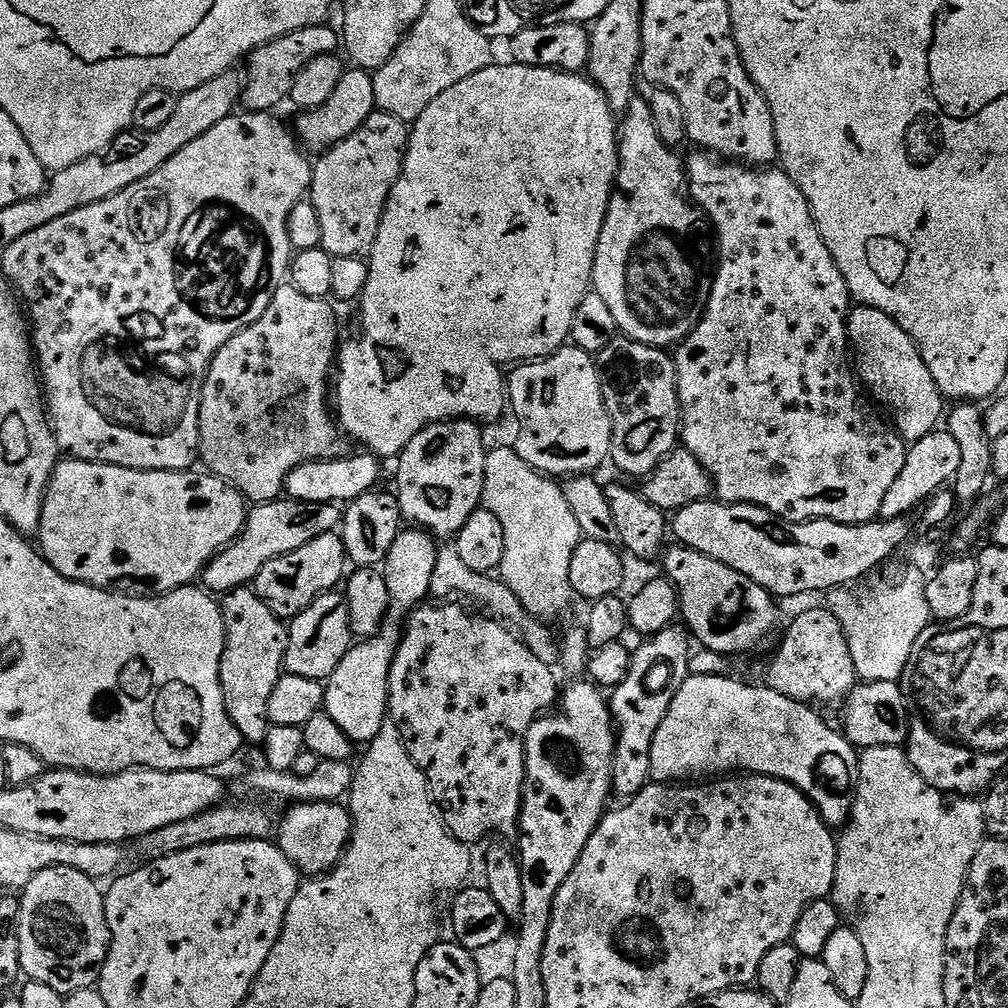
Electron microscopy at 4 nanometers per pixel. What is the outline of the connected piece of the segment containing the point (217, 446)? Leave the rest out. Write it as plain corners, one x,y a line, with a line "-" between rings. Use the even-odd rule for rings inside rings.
286,282
276,291
270,306
266,306
266,314
262,314
262,318
258,318
258,322
254,322
246,330
234,334
234,338
230,338
230,342
226,342
222,350
218,350
206,374
206,382
200,395
200,456
202,464
204,460
203,467
211,475
222,478
228,484
233,484
244,495
245,501
253,505
267,504
270,500
281,499
288,475
296,467
310,463
312,460
330,460
339,457
345,451
341,429
330,411
330,377
333,375
334,365
338,360
336,312
330,305
328,300
310,298
302,294
302,290
298,290
291,282

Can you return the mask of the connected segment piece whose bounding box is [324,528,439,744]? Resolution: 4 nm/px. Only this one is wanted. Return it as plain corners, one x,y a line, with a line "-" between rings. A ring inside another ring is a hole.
406,528
400,532
382,565
391,602
383,625
378,634
351,646
325,683
324,710
354,744
371,743
388,718
390,670
410,612
429,597
438,549
435,537
423,529

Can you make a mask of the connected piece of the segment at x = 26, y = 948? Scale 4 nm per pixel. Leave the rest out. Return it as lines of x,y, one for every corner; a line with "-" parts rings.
58,866
34,874
22,890
19,897
20,911
18,927
20,929
20,970
29,981
37,980
67,998
72,992
96,988
102,966
108,957
108,948
112,945
112,935
106,922
105,893
101,885
73,868

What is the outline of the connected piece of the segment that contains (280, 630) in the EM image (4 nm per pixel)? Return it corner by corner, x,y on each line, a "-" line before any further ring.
251,587
235,588
220,604
224,616
224,657
220,663
220,685
226,714
238,726
249,745
263,745
270,727
270,694
285,671
284,655
288,645
288,624
279,620

